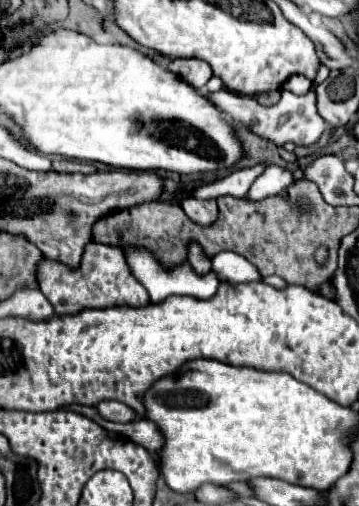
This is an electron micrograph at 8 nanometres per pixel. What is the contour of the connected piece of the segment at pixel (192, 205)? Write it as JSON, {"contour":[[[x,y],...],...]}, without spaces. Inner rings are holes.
{"contour":[[[188,199],[181,207],[194,223],[200,225],[212,225],[212,221],[216,221],[218,217],[218,207],[214,199]]]}

